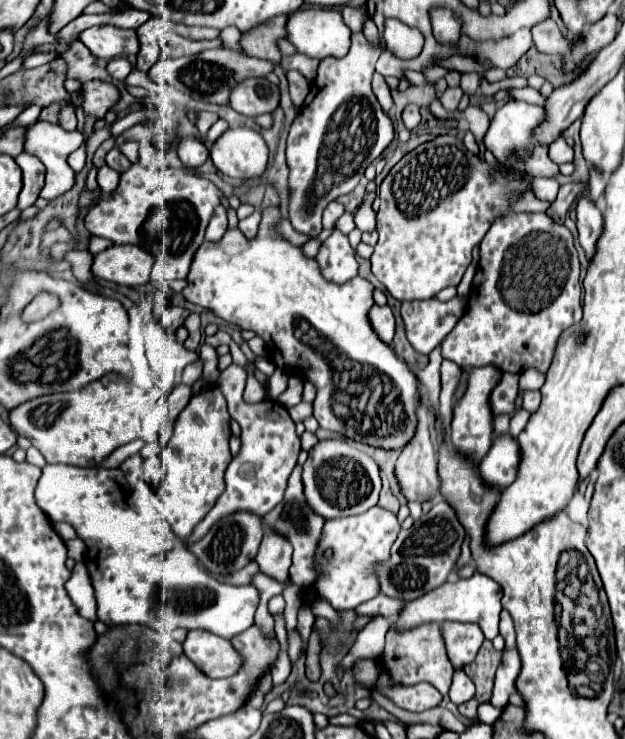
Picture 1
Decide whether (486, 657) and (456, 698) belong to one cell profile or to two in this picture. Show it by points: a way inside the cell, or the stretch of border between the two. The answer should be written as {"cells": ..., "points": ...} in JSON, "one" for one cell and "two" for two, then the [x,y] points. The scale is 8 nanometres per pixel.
{"cells":"two","points":[[458,705],[468,702],[475,695],[476,692],[476,686],[473,684],[473,681],[467,676],[467,674],[465,674],[464,667]]}

